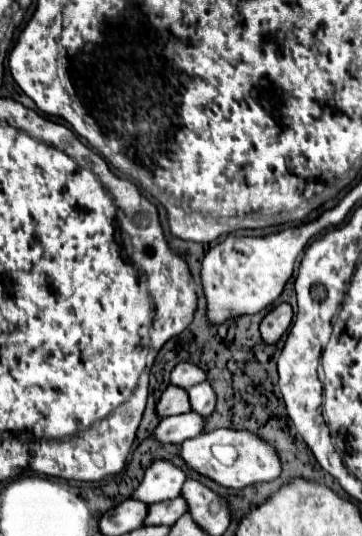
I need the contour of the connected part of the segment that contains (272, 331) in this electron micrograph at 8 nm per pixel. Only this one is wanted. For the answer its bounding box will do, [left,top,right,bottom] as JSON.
[260,303,292,345]

